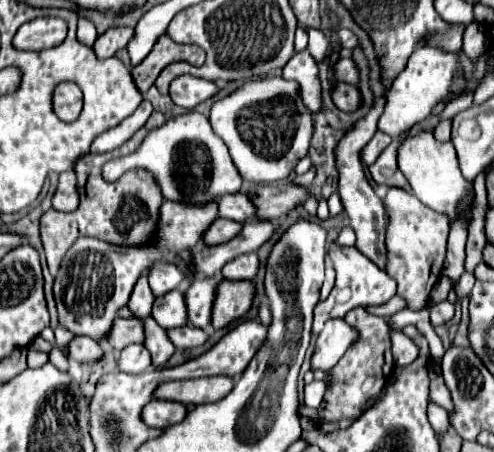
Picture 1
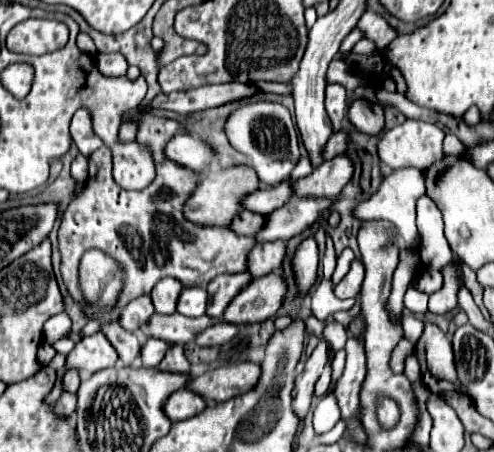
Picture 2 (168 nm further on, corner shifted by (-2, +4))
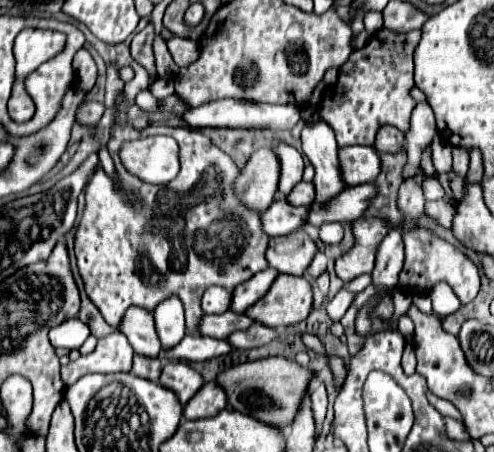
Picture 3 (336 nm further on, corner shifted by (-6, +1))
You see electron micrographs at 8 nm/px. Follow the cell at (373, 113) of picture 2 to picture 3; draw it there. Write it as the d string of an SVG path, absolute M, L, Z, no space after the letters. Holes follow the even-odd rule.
M382 126L382 130L378 132L378 138L376 138L376 144L374 148L378 152L388 152L388 154L398 154L404 150L404 134L394 128L394 126Z

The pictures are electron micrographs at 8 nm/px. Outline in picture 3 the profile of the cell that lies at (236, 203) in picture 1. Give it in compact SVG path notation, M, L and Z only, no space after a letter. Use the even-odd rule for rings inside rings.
M300 182L290 194L288 202L294 202L294 206L308 206L314 202L314 184L312 182Z

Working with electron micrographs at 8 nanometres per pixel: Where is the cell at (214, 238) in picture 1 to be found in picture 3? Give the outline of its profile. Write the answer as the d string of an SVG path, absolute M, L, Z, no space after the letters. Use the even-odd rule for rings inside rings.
M274 200L262 214L262 228L268 236L284 236L306 226L308 206L292 206L284 200Z

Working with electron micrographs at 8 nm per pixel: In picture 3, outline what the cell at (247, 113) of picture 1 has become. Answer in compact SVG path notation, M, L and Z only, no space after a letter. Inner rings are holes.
M278 144L274 150L278 150L278 158L282 162L282 178L280 178L280 192L290 194L292 188L302 180L302 172L304 172L304 160L300 156L300 152L292 146L286 144Z

